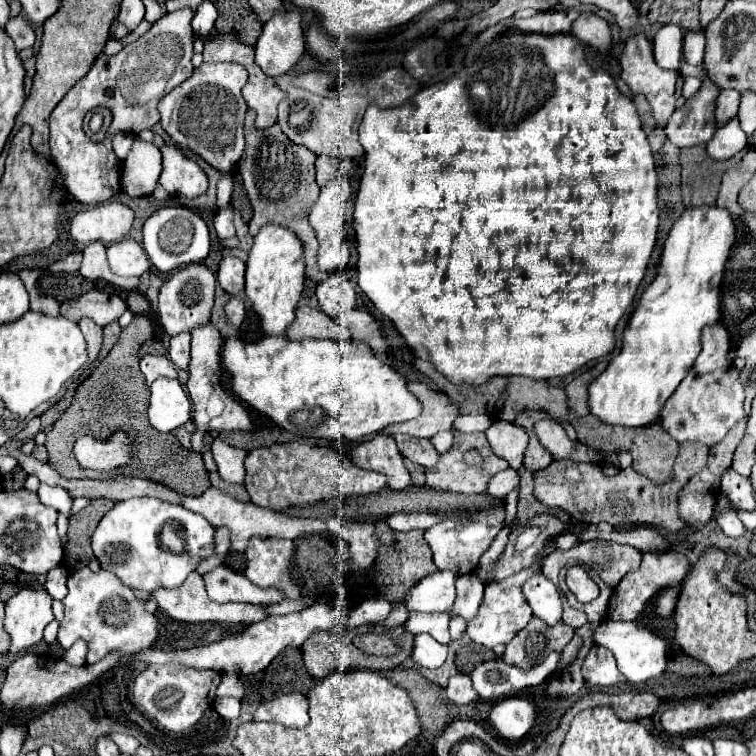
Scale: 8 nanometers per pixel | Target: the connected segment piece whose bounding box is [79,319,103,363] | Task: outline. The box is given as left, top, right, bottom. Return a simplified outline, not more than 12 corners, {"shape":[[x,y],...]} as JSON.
{"shape":[[91,319],[79,327],[87,341],[87,363],[93,363],[103,343],[101,327]]}

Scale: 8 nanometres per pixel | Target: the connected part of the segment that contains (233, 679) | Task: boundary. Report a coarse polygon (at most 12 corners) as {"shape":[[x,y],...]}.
{"shape":[[225,673],[215,697],[237,697],[241,699],[239,677]]}

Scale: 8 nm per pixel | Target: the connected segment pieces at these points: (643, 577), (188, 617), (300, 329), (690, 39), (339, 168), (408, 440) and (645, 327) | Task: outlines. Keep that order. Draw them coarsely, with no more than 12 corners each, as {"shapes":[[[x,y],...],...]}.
{"shapes":[[[645,553],[609,603],[611,621],[633,621],[663,587],[689,573],[683,553]],[[195,571],[177,589],[153,599],[185,623],[257,623],[269,617],[259,605],[207,597]],[[299,307],[289,339],[349,341],[351,333],[313,307]],[[687,33],[683,55],[687,63],[703,67],[705,35]],[[319,155],[315,161],[317,185],[347,175],[351,159]],[[395,435],[405,459],[433,467],[439,455],[429,439]],[[689,207],[589,385],[591,413],[649,427],[721,319],[737,229]]]}

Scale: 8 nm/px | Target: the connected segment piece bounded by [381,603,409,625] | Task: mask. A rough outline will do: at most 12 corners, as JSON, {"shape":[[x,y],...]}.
{"shape":[[401,603],[393,607],[391,615],[381,625],[405,623],[409,617]]}

